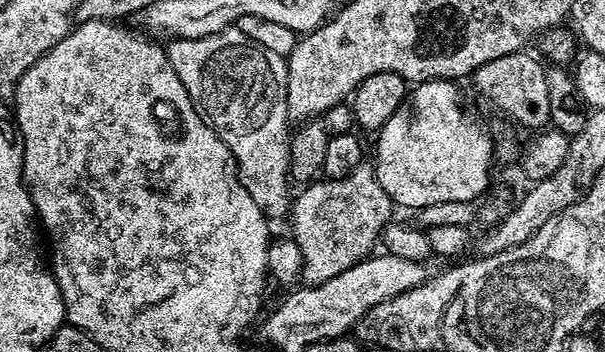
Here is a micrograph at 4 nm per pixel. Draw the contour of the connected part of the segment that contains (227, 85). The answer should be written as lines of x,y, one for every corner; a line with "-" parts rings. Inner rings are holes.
235,26
193,40
176,38
169,44
172,45
167,45
166,51
174,74
186,86
204,125
217,132
220,141
232,151
250,198
254,198
265,216
287,217
290,212
290,121
285,57
266,50
266,46
258,46
258,42
246,38

